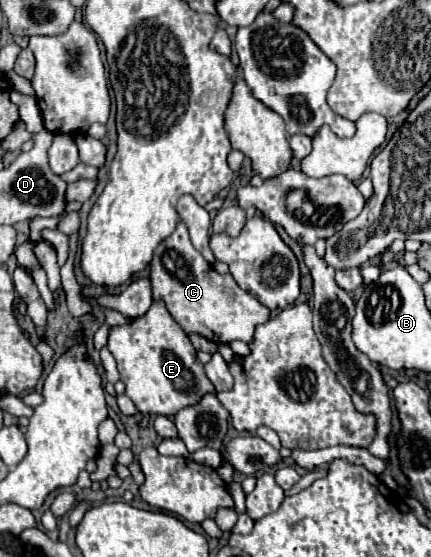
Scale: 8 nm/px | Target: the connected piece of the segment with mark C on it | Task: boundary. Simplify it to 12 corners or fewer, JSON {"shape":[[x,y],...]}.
{"shape":[[188,229],[154,251],[154,301],[186,333],[250,341],[270,311]]}

